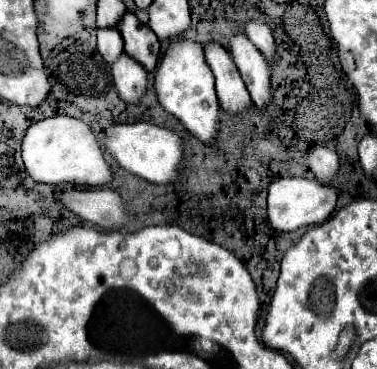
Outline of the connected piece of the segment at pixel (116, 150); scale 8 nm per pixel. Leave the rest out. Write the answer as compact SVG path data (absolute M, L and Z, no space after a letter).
M127 123L127 125L111 125L105 129L105 147L113 155L113 159L129 173L143 177L155 185L169 185L179 175L179 163L183 159L183 139L179 133L157 127L151 123Z

